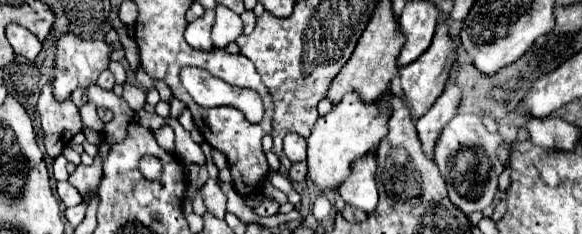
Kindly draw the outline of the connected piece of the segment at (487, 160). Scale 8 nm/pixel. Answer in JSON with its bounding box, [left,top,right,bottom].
[434,114,504,214]

